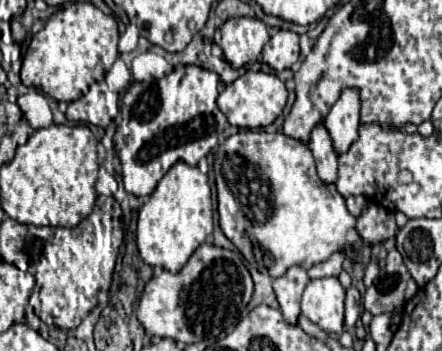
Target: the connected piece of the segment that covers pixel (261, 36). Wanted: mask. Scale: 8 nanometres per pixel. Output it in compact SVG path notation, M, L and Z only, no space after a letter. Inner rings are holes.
M229 18L219 30L219 46L223 48L223 54L233 68L241 68L247 62L259 60L263 46L269 42L269 30L257 18Z

